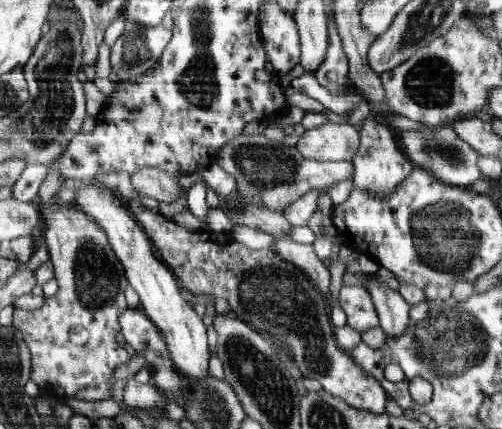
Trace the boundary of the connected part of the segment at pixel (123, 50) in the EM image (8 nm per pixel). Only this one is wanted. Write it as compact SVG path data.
M126 18L125 21L125 29L120 35L120 38L116 40L116 44L111 47L110 52L110 61L112 65L111 73L116 74L120 82L138 78L150 70L156 62L159 62L164 49L166 49L173 35L173 32L167 30L162 24L146 26L131 18Z

